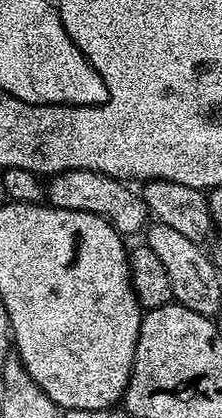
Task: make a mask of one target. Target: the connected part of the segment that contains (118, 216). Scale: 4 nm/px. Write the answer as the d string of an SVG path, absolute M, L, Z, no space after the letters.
M70 170L50 175L45 186L45 198L57 208L76 210L77 212L93 212L101 216L118 234L130 236L144 229L149 222L149 211L143 202L142 193L138 189L130 190L126 181L111 178L101 172L88 170Z

